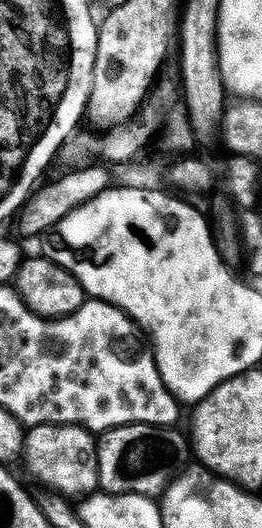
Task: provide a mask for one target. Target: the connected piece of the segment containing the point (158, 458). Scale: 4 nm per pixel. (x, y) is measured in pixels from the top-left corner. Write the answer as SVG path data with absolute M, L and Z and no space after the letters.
M132 424L104 433L97 446L100 491L111 496L164 496L174 480L191 464L190 441L186 433L184 436L177 431L181 430L157 428L154 424Z

